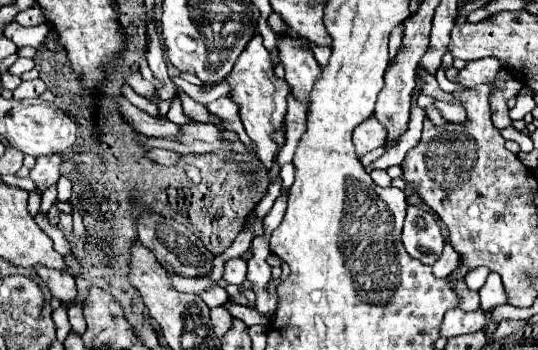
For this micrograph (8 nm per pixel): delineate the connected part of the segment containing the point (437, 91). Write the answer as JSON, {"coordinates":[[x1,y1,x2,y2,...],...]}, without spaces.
{"coordinates":[[420,69,420,71,418,71,418,77,422,79,422,89,418,89,416,95,430,95,430,97,434,97,434,99,444,99,444,101,448,101,448,103,454,101,452,93,444,93,444,91,438,87,436,75,428,73,426,69]]}

